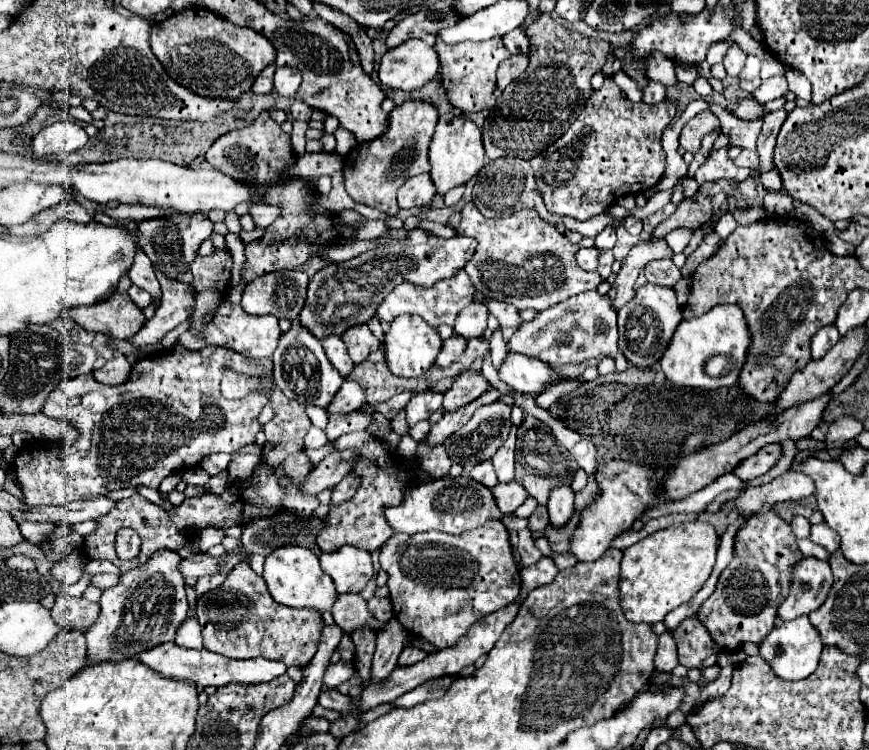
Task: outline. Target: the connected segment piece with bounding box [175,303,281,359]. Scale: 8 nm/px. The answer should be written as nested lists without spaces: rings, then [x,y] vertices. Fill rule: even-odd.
[[[223,303],[219,305],[213,321],[209,323],[207,327],[207,335],[203,337],[195,337],[195,335],[189,335],[183,333],[179,335],[179,339],[175,341],[175,345],[183,347],[183,349],[201,349],[205,345],[221,345],[221,347],[227,347],[227,349],[233,349],[237,353],[241,353],[243,357],[271,357],[273,351],[277,349],[277,343],[279,343],[279,337],[281,337],[281,331],[279,331],[279,321],[277,317],[273,315],[249,315],[243,311],[241,305],[233,305],[233,303]]]

